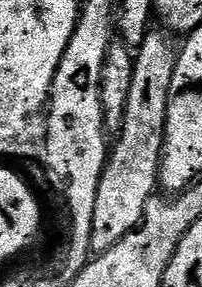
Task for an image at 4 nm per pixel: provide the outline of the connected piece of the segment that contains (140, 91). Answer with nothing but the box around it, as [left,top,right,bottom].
[91,31,177,254]

